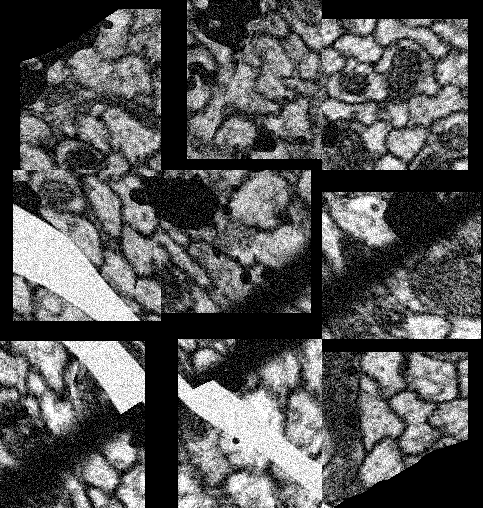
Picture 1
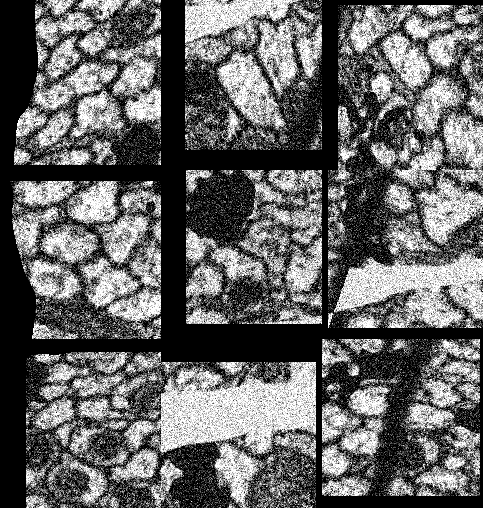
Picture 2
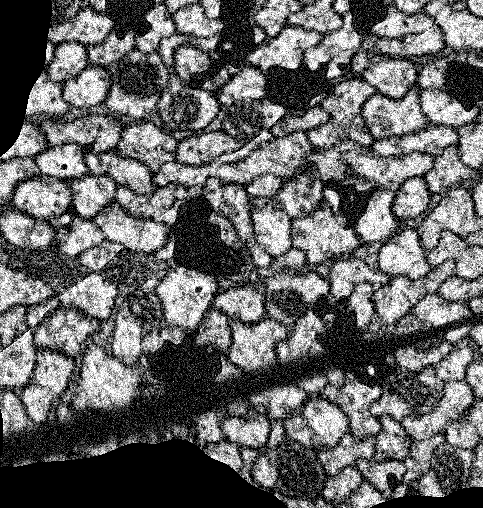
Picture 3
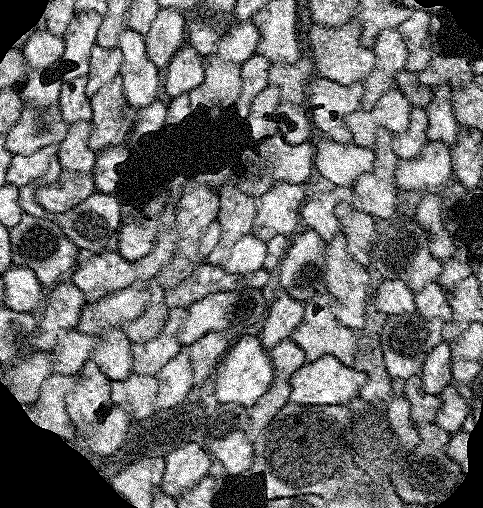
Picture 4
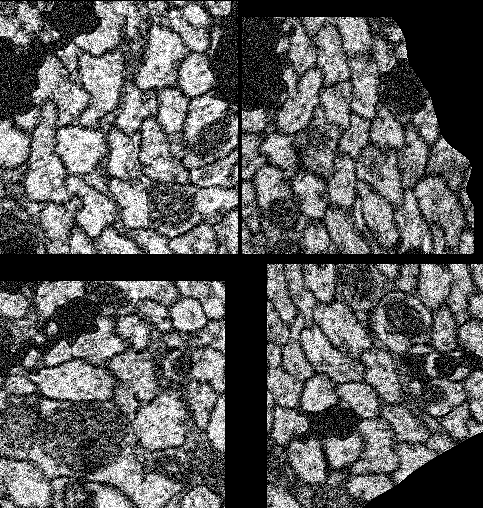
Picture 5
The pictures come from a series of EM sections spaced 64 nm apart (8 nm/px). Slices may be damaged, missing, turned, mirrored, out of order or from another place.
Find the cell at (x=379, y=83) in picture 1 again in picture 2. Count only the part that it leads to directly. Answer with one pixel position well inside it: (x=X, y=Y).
(x=395, y=133)

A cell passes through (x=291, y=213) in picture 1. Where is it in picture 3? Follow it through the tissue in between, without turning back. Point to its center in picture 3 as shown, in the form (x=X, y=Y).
(x=295, y=260)

